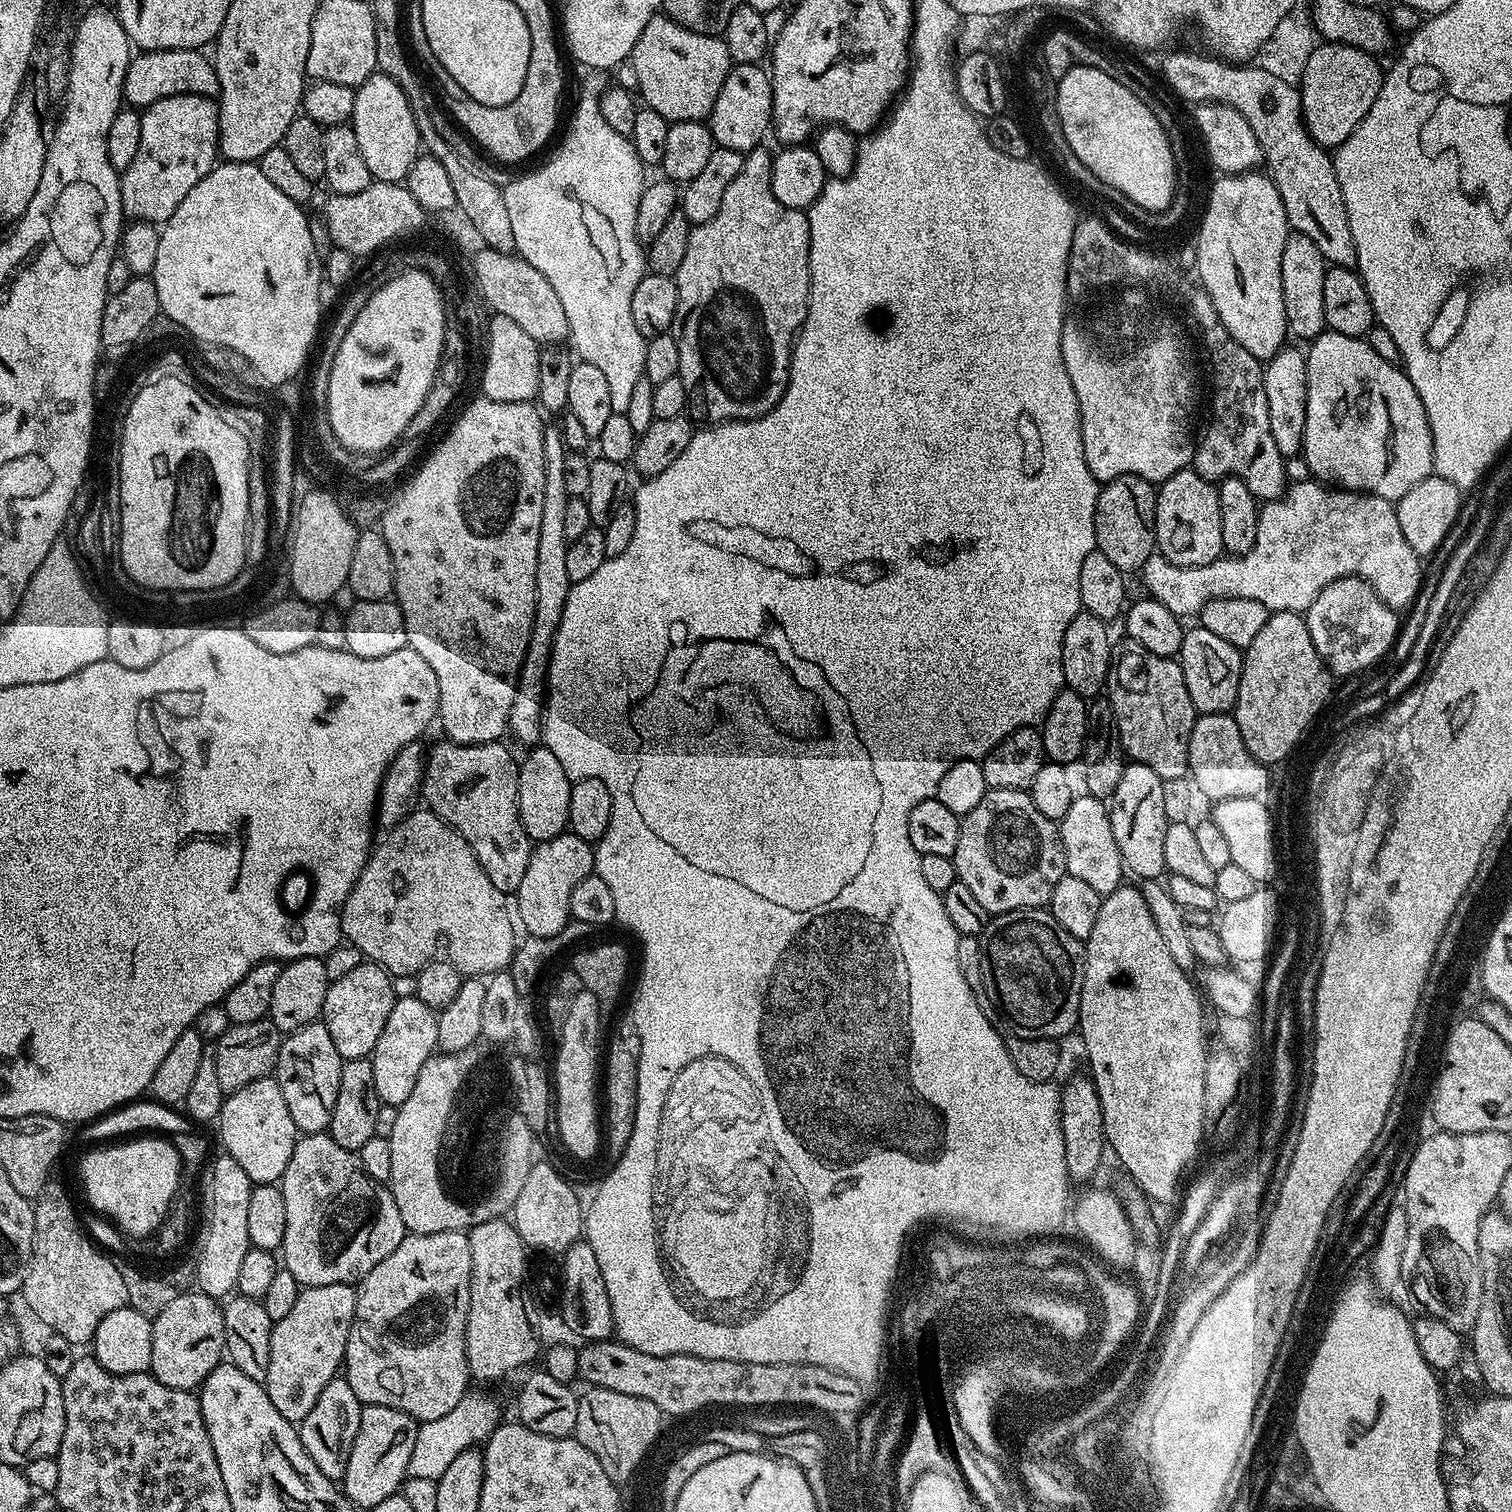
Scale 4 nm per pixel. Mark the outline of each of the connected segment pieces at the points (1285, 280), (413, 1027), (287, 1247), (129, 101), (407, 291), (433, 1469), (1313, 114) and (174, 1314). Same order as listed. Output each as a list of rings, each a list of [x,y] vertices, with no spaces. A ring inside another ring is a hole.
[[[1289,231],[1286,246],[1282,246],[1282,302],[1286,306],[1288,331],[1294,337],[1311,342],[1326,330],[1326,305],[1322,302],[1322,282],[1326,282],[1329,265],[1325,263],[1321,251],[1314,246],[1306,234]]]
[[[417,996],[402,997],[394,1002],[394,1010],[390,1010],[390,1018],[386,1018],[378,1046],[374,1046],[370,1057],[374,1070],[374,1090],[381,1105],[399,1106],[410,1098],[414,1082],[418,1082],[418,1074],[422,1074],[422,1066],[426,1066],[426,1062],[437,1051],[437,1015],[437,1009],[426,1006],[426,1002]]]
[[[327,1131],[309,1132],[297,1139],[294,1154],[290,1154],[290,1163],[287,1164],[284,1177],[278,1183],[282,1190],[282,1199],[286,1202],[286,1234],[282,1249],[282,1255],[284,1255],[282,1264],[283,1267],[290,1270],[290,1274],[294,1274],[294,1278],[301,1286],[313,1288],[314,1286],[334,1286],[335,1284],[355,1285],[363,1280],[366,1274],[370,1274],[370,1270],[374,1270],[374,1266],[378,1266],[378,1262],[382,1262],[382,1258],[394,1254],[394,1250],[398,1250],[398,1246],[404,1241],[406,1229],[402,1222],[402,1214],[398,1214],[398,1202],[394,1202],[391,1188],[385,1186],[381,1181],[370,1178],[370,1174],[366,1174],[366,1170],[360,1164],[359,1155],[338,1146],[338,1142],[334,1142],[334,1138],[329,1136]]]
[[[167,48],[157,52],[141,51],[133,55],[126,70],[124,83],[124,104],[136,110],[143,110],[148,105],[158,102],[165,94],[178,92],[195,92],[197,96],[220,95],[220,79],[216,65],[204,57],[203,51],[194,48]]]
[[[410,271],[399,274],[398,277],[392,281],[383,284],[381,288],[373,294],[369,302],[366,303],[366,306],[362,306],[358,318],[354,318],[354,326],[350,326],[346,338],[343,338],[342,346],[339,346],[338,354],[334,356],[333,368],[330,370],[326,415],[328,424],[332,428],[337,442],[340,443],[343,449],[348,449],[349,452],[353,454],[360,454],[360,452],[378,452],[374,454],[384,454],[403,437],[407,423],[410,422],[414,414],[418,412],[418,408],[422,406],[423,399],[426,398],[427,392],[435,381],[436,372],[439,370],[440,358],[443,354],[444,333],[446,331],[444,317],[446,317],[446,311],[440,288],[434,278],[425,271]]]
[[[475,1390],[465,1392],[462,1402],[458,1402],[454,1410],[442,1414],[442,1418],[425,1420],[419,1425],[418,1438],[414,1438],[414,1451],[410,1454],[408,1476],[439,1480],[442,1474],[446,1474],[450,1462],[458,1458],[458,1454],[483,1445],[488,1435],[500,1423],[502,1423],[500,1404],[494,1397],[487,1396],[484,1392],[475,1392]]]
[[[1327,42],[1315,45],[1306,66],[1299,69],[1298,89],[1305,129],[1321,148],[1339,148],[1342,142],[1346,142],[1346,138],[1350,138],[1350,134],[1354,134],[1358,122],[1366,118],[1384,81],[1384,72],[1379,62],[1375,55],[1354,46]]]
[[[181,1291],[166,1308],[152,1320],[152,1349],[150,1369],[162,1386],[187,1392],[199,1389],[204,1379],[225,1359],[224,1310],[205,1292]]]

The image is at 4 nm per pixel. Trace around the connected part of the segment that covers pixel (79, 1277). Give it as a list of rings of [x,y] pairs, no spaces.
[[[49,1182],[34,1200],[34,1242],[26,1270],[24,1304],[55,1335],[73,1346],[91,1345],[98,1322],[127,1305],[127,1292],[116,1260],[92,1242],[62,1185]]]

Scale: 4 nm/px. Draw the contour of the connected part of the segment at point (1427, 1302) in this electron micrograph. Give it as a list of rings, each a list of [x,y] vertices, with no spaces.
[[[1433,1131],[1433,1136],[1422,1139],[1415,1145],[1413,1157],[1410,1158],[1409,1168],[1406,1170],[1404,1183],[1402,1185],[1403,1203],[1408,1210],[1408,1221],[1410,1222],[1410,1234],[1406,1242],[1406,1254],[1402,1254],[1403,1279],[1408,1280],[1408,1288],[1412,1296],[1424,1307],[1427,1315],[1446,1322],[1455,1332],[1461,1334],[1471,1333],[1472,1328],[1478,1322],[1478,1310],[1482,1310],[1482,1294],[1484,1293],[1484,1275],[1480,1265],[1480,1247],[1478,1246],[1478,1230],[1480,1223],[1486,1213],[1497,1203],[1500,1188],[1496,1185],[1496,1132],[1474,1132],[1462,1134],[1458,1132]]]

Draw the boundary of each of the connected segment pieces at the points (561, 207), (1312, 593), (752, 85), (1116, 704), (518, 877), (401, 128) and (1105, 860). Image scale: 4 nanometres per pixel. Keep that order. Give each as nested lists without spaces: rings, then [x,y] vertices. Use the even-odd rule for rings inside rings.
[[[588,88],[581,94],[580,101],[576,104],[576,113],[572,116],[572,129],[565,134],[564,141],[561,142],[560,149],[553,154],[552,160],[546,161],[537,172],[528,172],[525,176],[517,175],[511,182],[503,185],[506,211],[510,213],[510,227],[514,229],[516,252],[523,260],[530,262],[530,266],[534,266],[534,270],[538,270],[538,274],[542,274],[546,282],[550,282],[550,286],[554,286],[554,294],[558,294],[559,300],[562,301],[562,310],[566,310],[568,334],[570,344],[576,347],[575,355],[583,363],[597,368],[606,378],[613,412],[623,412],[630,406],[630,394],[633,393],[636,383],[643,377],[646,362],[648,340],[640,333],[638,326],[634,326],[634,318],[630,315],[630,301],[634,298],[634,286],[638,286],[638,282],[646,274],[646,252],[634,230],[634,214],[638,214],[638,198],[642,198],[646,183],[644,172],[646,172],[645,165],[640,163],[631,139],[618,134],[611,126],[606,126],[606,118],[602,116],[597,89]]]
[[[1312,478],[1289,483],[1284,495],[1277,500],[1267,501],[1261,507],[1258,538],[1254,538],[1254,546],[1250,546],[1250,550],[1239,555],[1225,555],[1206,566],[1178,566],[1166,557],[1154,554],[1142,569],[1144,584],[1148,587],[1147,593],[1151,599],[1162,602],[1166,610],[1181,618],[1195,617],[1209,602],[1222,598],[1254,598],[1254,602],[1262,602],[1269,613],[1303,614],[1327,584],[1343,576],[1354,575],[1366,580],[1380,595],[1382,602],[1397,610],[1404,610],[1411,605],[1420,589],[1422,557],[1410,550],[1410,542],[1406,542],[1402,534],[1402,526],[1398,526],[1398,514],[1393,501],[1363,492],[1329,490],[1323,483]]]
[[[737,64],[726,74],[726,82],[722,82],[722,90],[718,90],[718,99],[714,102],[714,110],[707,118],[707,126],[712,131],[713,141],[726,150],[738,150],[748,153],[765,143],[764,135],[769,135],[772,127],[772,77],[767,67],[760,64]]]
[[[1121,640],[1114,648],[1106,699],[1112,703],[1127,759],[1150,766],[1163,781],[1187,777],[1188,743],[1198,713],[1190,702],[1190,690],[1186,690],[1179,659],[1150,654],[1150,650],[1138,646],[1138,642]]]
[[[447,738],[441,739],[441,744],[428,748],[428,761],[424,771],[424,786],[422,800],[427,807],[441,816],[474,850],[482,870],[486,870],[486,878],[498,886],[506,894],[515,894],[522,883],[522,874],[526,874],[526,862],[530,862],[530,854],[534,847],[528,839],[526,830],[520,821],[518,810],[518,778],[520,769],[517,757],[512,757],[510,749],[504,742],[490,744],[456,744]]]
[[[374,74],[362,82],[356,89],[350,123],[354,138],[358,138],[358,150],[362,150],[362,159],[366,161],[373,181],[401,183],[412,169],[412,163],[421,155],[422,145],[416,114],[398,82],[383,74]]]
[[[1077,794],[1070,802],[1070,810],[1066,810],[1066,818],[1058,822],[1067,875],[1082,878],[1082,882],[1098,890],[1102,898],[1119,888],[1126,876],[1118,842],[1114,842],[1114,830],[1110,830],[1108,810],[1109,805],[1105,801],[1087,794]]]

